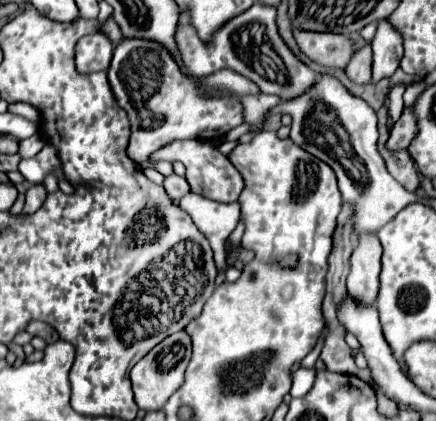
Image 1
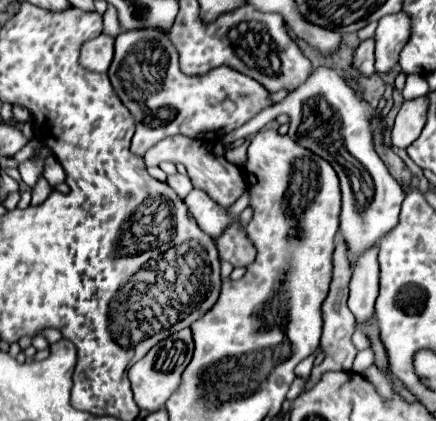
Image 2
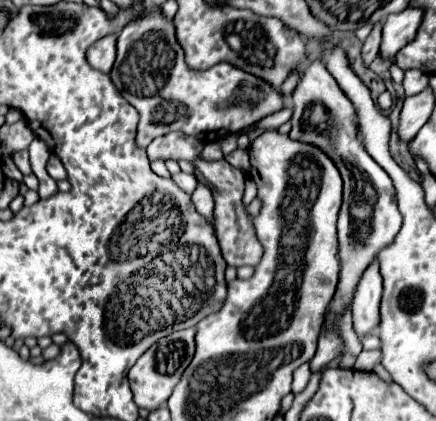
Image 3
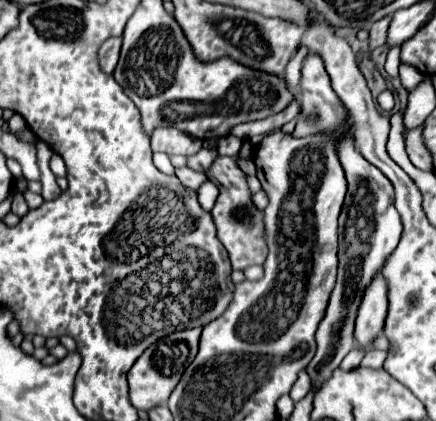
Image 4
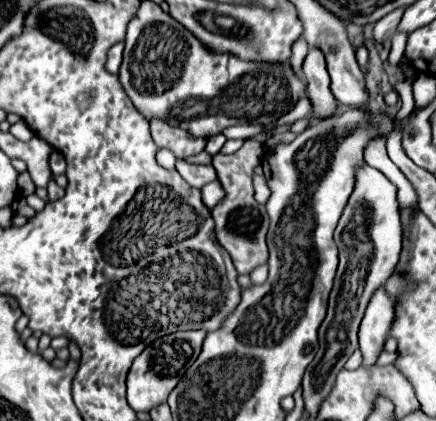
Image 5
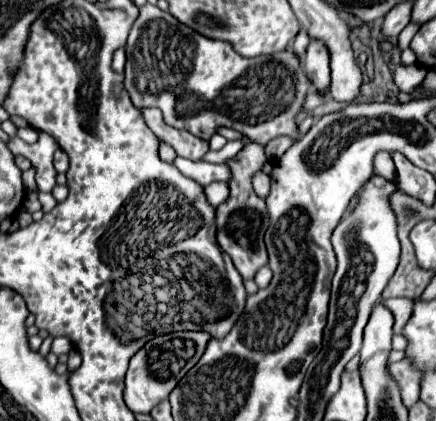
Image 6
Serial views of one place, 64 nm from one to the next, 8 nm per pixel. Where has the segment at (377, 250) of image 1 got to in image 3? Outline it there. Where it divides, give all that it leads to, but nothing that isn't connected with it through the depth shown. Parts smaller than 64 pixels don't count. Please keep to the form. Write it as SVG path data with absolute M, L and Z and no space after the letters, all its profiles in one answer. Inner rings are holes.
M374 262L362 276L354 302L352 302L352 318L354 330L358 336L366 336L378 328L380 322L380 300L382 300L382 276L378 270L378 262Z

